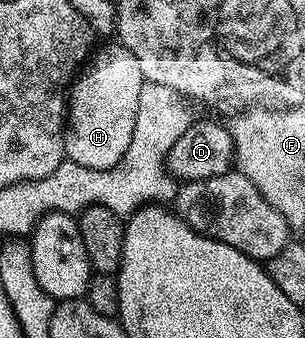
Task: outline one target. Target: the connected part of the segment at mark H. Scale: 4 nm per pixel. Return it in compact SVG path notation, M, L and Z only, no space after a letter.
M113 43L98 49L83 66L84 74L82 69L70 85L70 96L66 101L64 155L69 161L82 163L82 167L109 169L119 163L122 155L126 155L126 147L130 147L134 119L138 115L138 95L145 79L138 61L124 45Z

